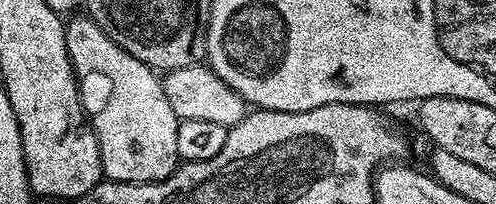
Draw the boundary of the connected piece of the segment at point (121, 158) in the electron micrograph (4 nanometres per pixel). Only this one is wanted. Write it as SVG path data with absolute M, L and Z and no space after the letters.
M71 16L65 22L66 46L74 76L78 78L78 93L82 96L82 105L86 108L90 124L94 126L103 174L111 181L163 181L168 175L172 175L180 164L176 151L179 120L164 95L159 74L149 65L140 63L140 59L128 55L128 51L121 49L112 39L108 39L108 35L104 35L102 28L90 20L89 16L78 16Z

